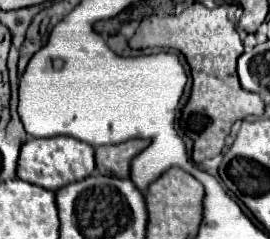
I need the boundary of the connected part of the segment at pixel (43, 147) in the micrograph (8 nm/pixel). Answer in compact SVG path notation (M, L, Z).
M50 137L50 139L30 139L22 145L16 175L22 181L40 185L44 189L56 191L68 183L80 181L94 171L94 149L72 137Z

